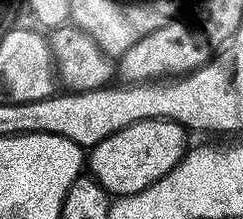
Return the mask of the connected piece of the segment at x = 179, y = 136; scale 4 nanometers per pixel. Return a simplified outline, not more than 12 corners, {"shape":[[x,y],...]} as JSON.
{"shape":[[142,120],[89,152],[107,195],[135,195],[189,148],[176,120]]}

